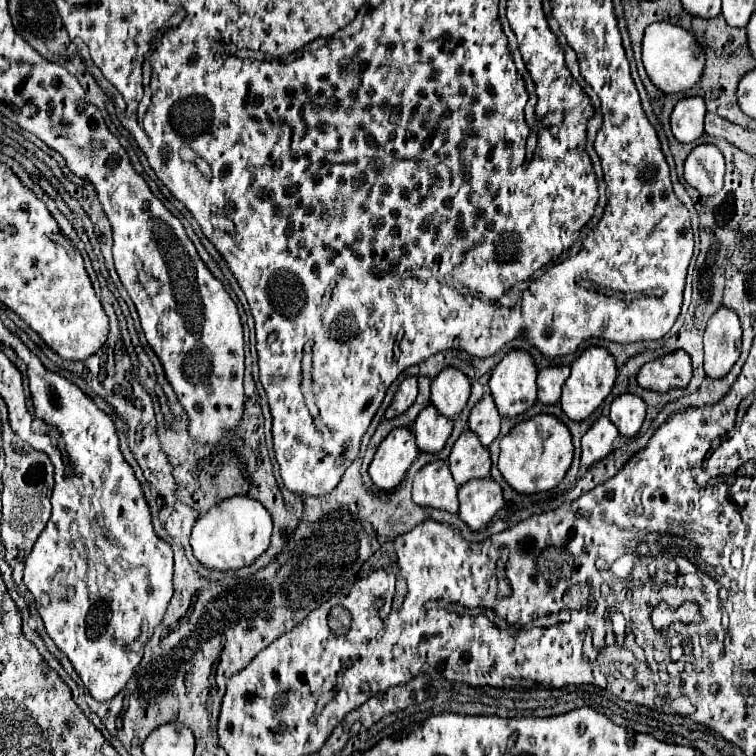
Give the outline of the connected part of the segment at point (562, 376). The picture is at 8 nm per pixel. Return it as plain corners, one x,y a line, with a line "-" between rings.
548,366
538,372
538,400
544,404
556,404
560,400
562,386
570,376
570,366

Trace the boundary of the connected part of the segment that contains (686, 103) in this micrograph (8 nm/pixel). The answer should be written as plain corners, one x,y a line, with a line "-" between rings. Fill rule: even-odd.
690,96
678,100
672,112
672,132
678,142
692,142
704,134
706,106
702,96

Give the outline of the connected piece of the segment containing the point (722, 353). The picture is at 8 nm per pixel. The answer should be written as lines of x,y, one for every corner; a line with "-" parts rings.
726,306
718,308
704,330
704,372
710,378
722,378
740,356
740,320

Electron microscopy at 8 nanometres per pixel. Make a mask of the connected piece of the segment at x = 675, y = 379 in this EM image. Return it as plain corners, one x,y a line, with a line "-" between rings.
676,350
668,356
646,362
638,372
638,384
646,390
668,392
674,388
686,388
692,378
690,356
684,350

